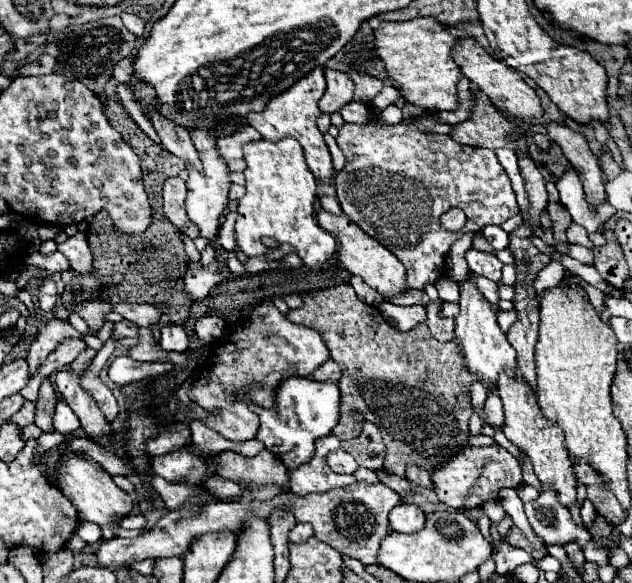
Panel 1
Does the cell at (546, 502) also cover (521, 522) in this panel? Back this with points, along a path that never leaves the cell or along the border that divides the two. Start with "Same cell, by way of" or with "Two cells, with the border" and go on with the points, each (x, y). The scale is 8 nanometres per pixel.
Two cells, with the border (526, 503), (524, 504), (525, 513), (531, 527), (548, 546)

